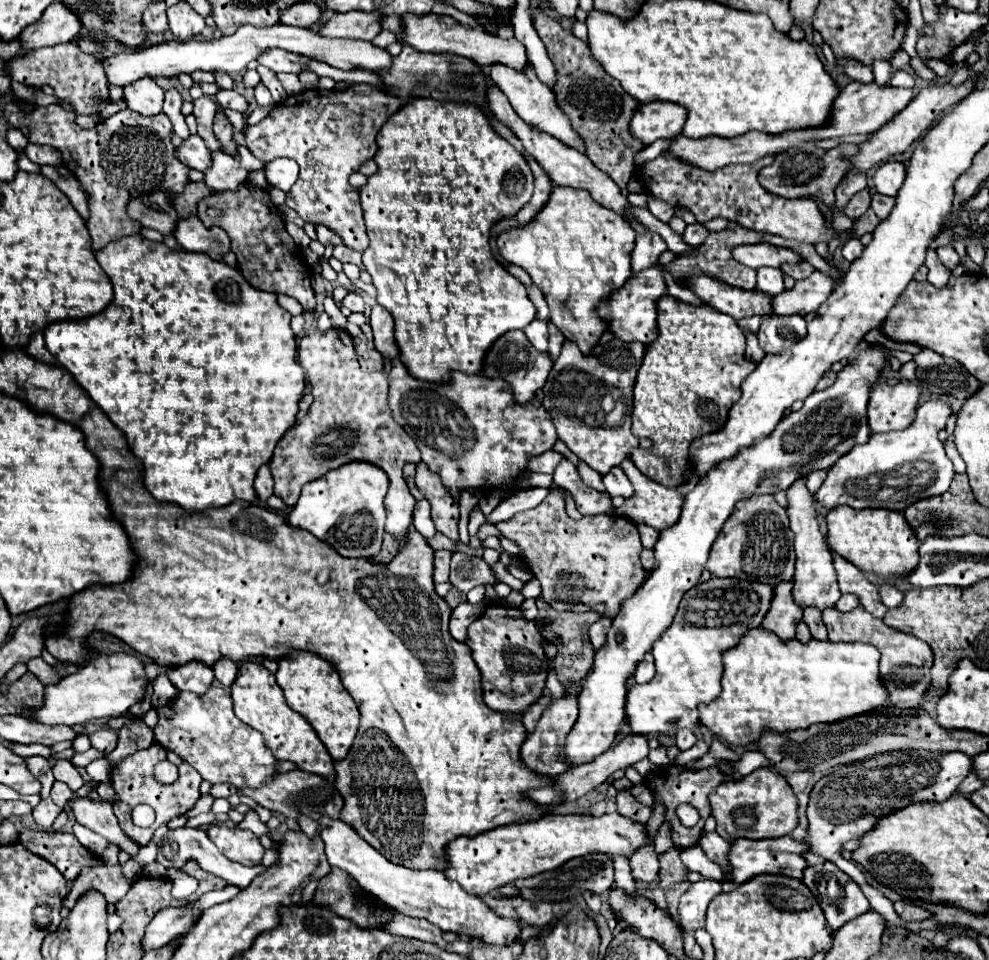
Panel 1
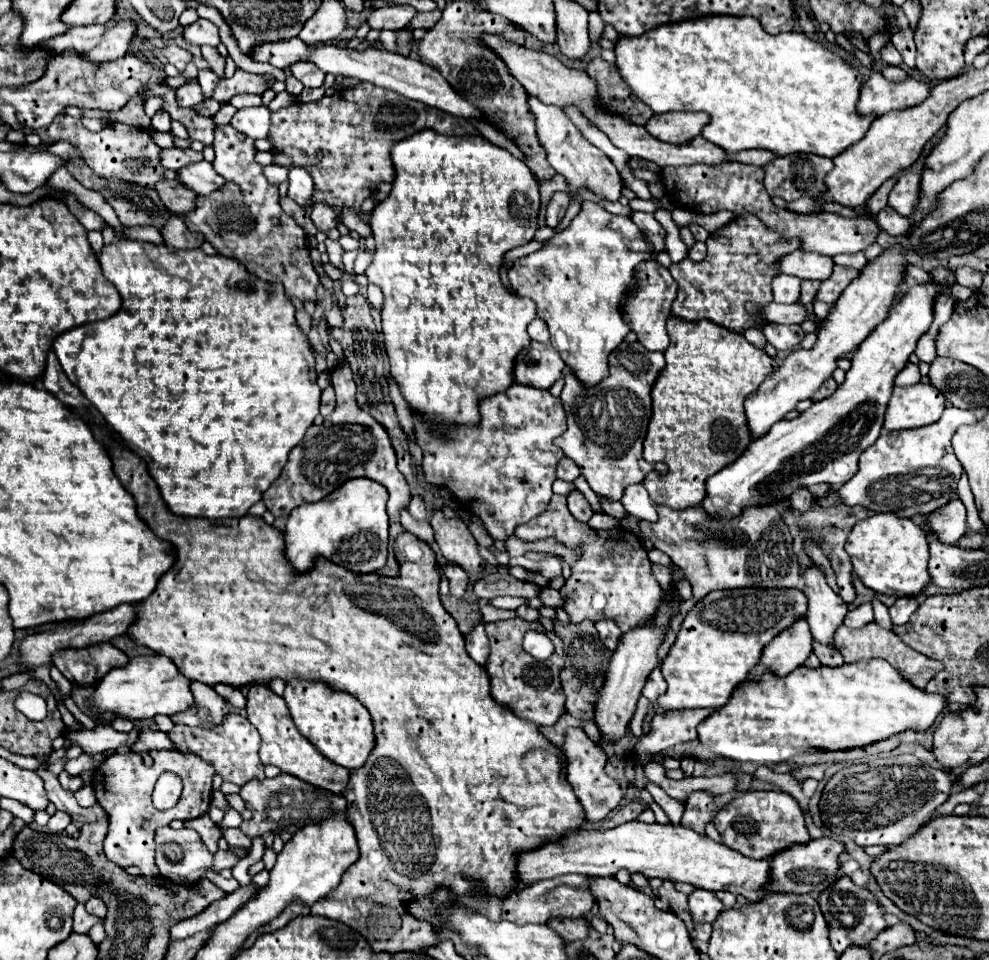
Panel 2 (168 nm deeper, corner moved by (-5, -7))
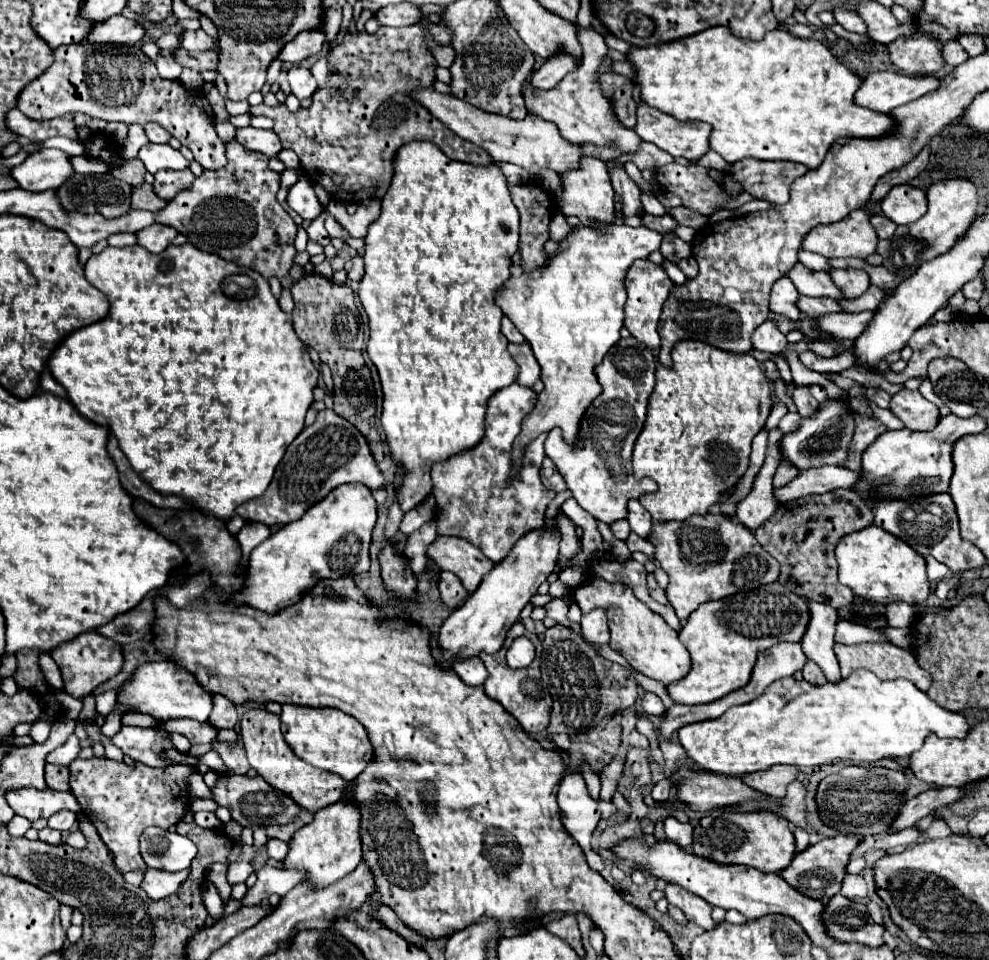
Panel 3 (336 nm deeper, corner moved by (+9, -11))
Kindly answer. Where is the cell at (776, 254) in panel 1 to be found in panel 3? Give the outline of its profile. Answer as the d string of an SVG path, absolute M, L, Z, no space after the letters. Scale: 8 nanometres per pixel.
M800 262L794 264L794 268L788 272L788 278L794 282L796 290L804 296L826 296L834 300L846 300L838 288L834 288L830 280L830 272L812 272Z

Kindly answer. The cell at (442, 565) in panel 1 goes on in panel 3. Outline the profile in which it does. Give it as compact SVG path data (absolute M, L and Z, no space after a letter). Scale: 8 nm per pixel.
M442 572L440 576L440 582L438 582L438 590L440 590L440 596L442 596L442 602L448 606L448 608L458 608L466 602L466 598L470 596L466 592L466 588L462 586L462 582L458 580L458 576L454 576L452 572Z

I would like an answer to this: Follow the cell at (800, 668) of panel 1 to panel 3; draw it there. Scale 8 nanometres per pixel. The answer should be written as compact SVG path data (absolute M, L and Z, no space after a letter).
M856 670L848 678L838 684L812 686L804 680L798 682L794 678L782 678L772 682L766 692L744 704L728 708L726 714L714 720L686 724L678 730L678 738L688 758L698 766L728 774L728 776L744 776L752 772L768 770L776 764L794 764L794 766L822 766L834 764L842 760L852 760L854 764L870 764L882 758L904 758L922 746L928 734L936 734L940 738L958 738L964 740L968 736L968 722L962 714L950 712L930 700L924 692L920 692L910 680L880 680L870 670Z

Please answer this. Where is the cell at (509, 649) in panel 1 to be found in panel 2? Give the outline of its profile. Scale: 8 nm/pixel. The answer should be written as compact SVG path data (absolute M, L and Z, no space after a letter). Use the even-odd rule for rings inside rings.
M522 618L514 620L500 620L500 622L488 622L486 624L486 636L490 640L490 656L486 660L486 672L490 676L490 692L496 702L500 702L504 708L508 708L512 714L532 720L538 726L550 726L558 720L558 716L564 712L564 692L560 686L560 670L564 666L564 648L558 636L548 632L540 622L526 622ZM528 630L536 630L546 634L556 650L548 660L536 660L522 648L522 638Z

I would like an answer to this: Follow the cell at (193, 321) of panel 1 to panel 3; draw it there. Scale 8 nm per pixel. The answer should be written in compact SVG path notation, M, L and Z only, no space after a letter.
M134 244L124 248L112 248L108 246L104 252L94 254L86 266L86 280L104 292L110 302L110 314L90 326L84 326L82 330L72 332L52 354L48 360L50 374L66 388L68 400L76 406L76 410L86 416L88 420L110 426L114 436L118 438L118 444L126 458L130 460L134 472L142 476L146 482L152 484L154 490L160 494L174 494L186 500L192 500L198 508L212 512L216 518L232 518L236 506L244 504L246 500L262 496L262 492L268 488L274 470L278 462L282 460L286 448L292 444L292 440L302 432L304 428L304 416L314 402L312 390L318 386L318 370L310 360L310 354L306 350L306 344L296 336L292 328L292 316L282 312L278 306L278 300L270 292L268 280L252 270L240 268L234 262L226 262L224 258L216 254L208 254L198 250L192 244L182 246L170 246L162 254L150 254L146 248Z

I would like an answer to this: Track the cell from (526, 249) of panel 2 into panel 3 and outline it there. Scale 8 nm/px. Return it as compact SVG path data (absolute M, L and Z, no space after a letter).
M556 212L552 222L550 222L550 240L564 240L566 236L570 236L570 232L574 232L574 226L570 226L566 222L566 216L562 212Z

